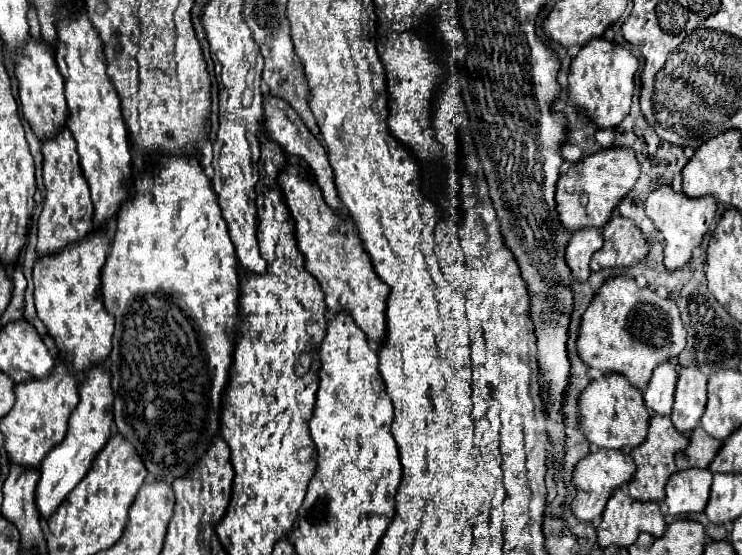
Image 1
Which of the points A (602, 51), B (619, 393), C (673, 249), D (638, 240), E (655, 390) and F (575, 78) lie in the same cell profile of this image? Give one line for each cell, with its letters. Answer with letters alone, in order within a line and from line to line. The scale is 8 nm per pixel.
A F
B
C
D
E

